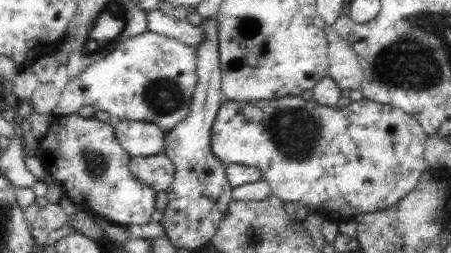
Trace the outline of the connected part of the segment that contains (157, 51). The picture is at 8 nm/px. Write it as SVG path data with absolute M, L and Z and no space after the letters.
M150 31L127 38L119 47L91 64L60 94L53 117L78 113L82 106L109 112L113 120L147 121L171 130L190 111L197 84L196 48Z

